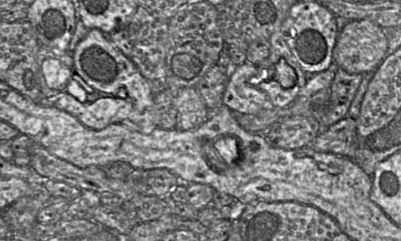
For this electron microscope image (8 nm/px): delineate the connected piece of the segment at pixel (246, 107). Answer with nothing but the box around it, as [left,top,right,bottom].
[222,62,269,115]

